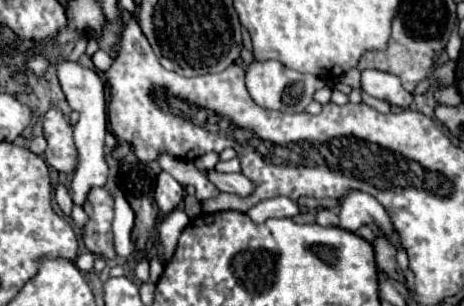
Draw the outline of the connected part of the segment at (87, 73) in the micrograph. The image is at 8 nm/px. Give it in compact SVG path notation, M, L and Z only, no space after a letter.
M62 61L58 65L58 79L62 85L62 91L68 99L68 105L80 113L78 123L74 125L74 141L78 147L78 165L74 169L74 179L70 183L70 193L74 205L84 207L86 195L94 187L106 185L108 179L108 163L104 159L104 135L106 135L106 99L104 99L104 85L94 69L82 67L80 63Z

